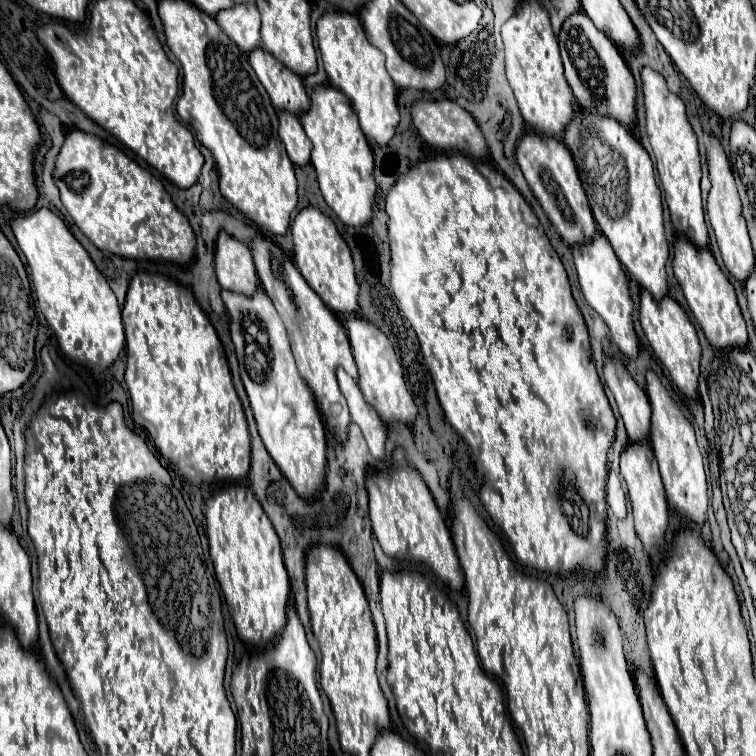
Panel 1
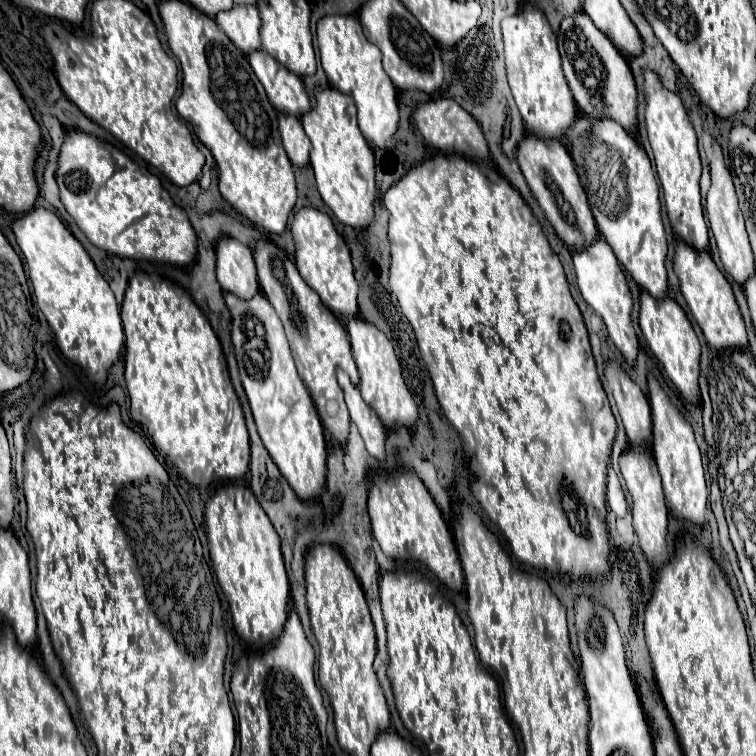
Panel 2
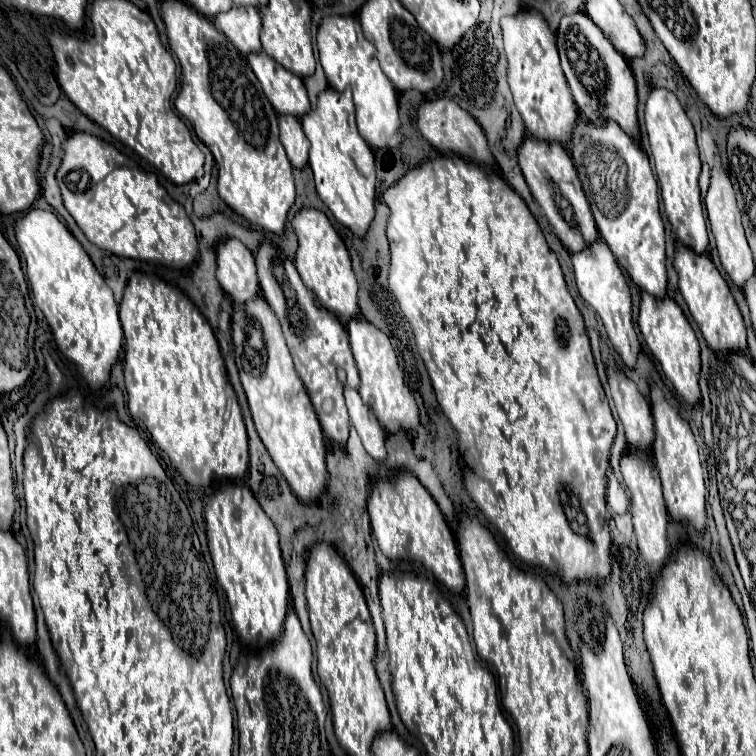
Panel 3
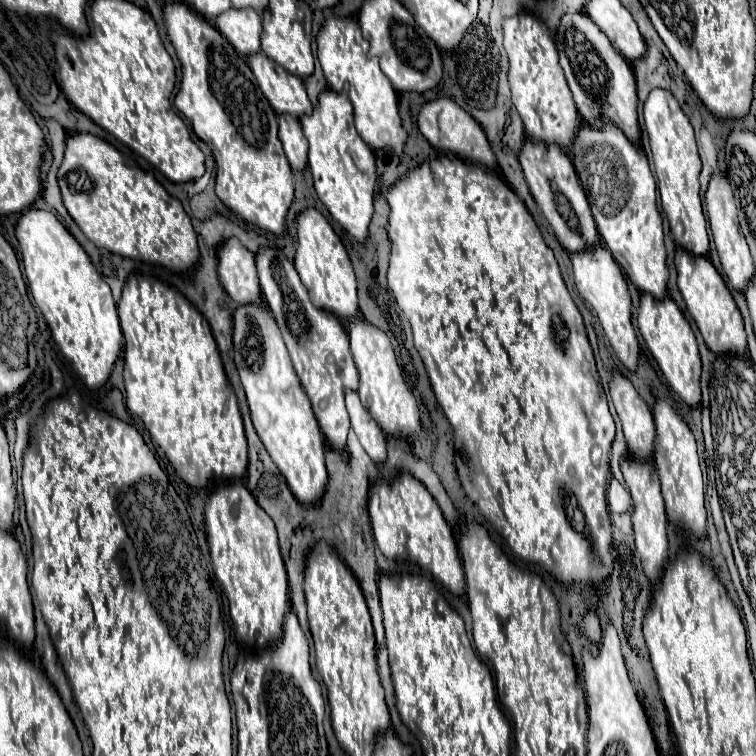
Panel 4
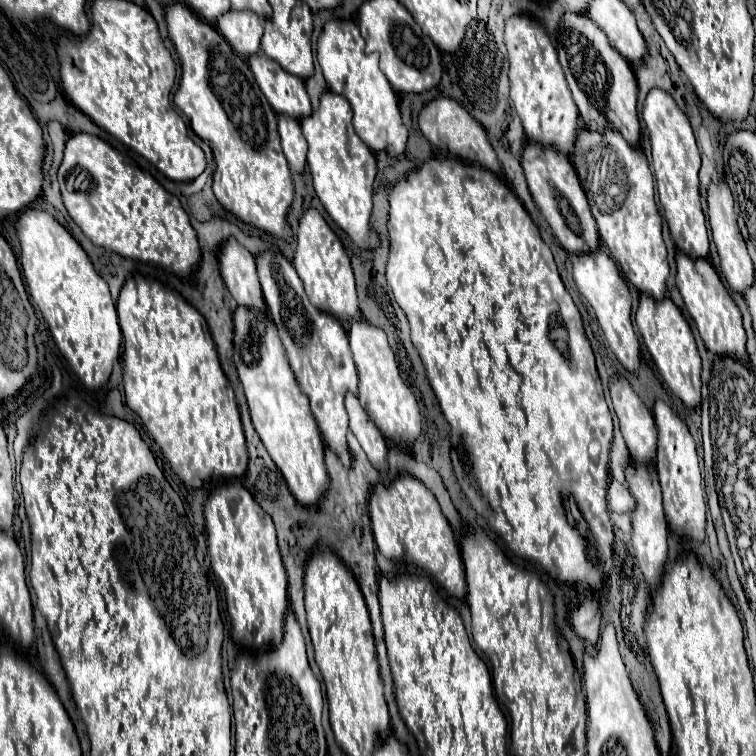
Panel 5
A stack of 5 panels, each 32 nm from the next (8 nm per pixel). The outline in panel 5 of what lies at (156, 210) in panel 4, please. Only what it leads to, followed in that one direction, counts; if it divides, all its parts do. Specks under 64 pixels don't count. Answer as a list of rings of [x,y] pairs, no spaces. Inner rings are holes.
[[[72,134],[66,142],[64,160],[58,170],[58,182],[64,198],[64,206],[80,230],[102,248],[108,248],[124,258],[158,264],[176,276],[188,276],[194,264],[200,260],[200,248],[196,232],[190,224],[188,214],[184,212],[176,196],[166,194],[166,190],[154,180],[152,174],[144,174],[140,168],[126,166],[122,156],[104,140],[92,134]]]

